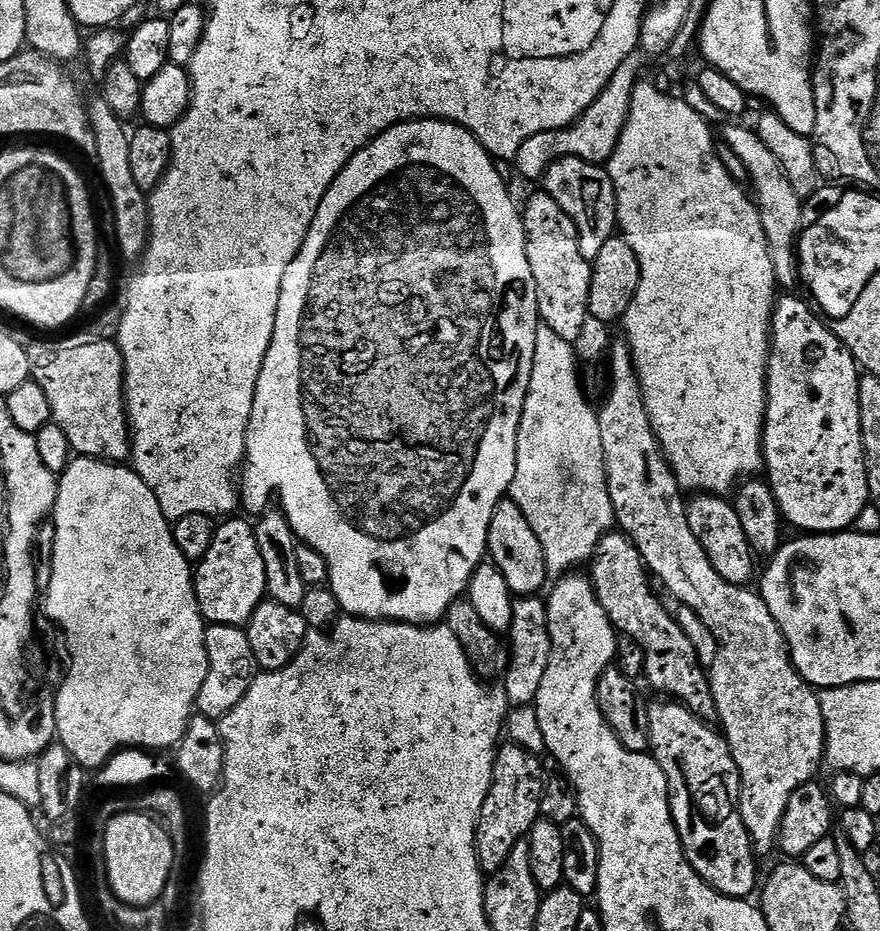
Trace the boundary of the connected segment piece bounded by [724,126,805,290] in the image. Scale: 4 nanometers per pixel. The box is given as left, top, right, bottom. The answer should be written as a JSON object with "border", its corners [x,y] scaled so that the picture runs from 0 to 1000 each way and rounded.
{"border":[[[827,135],[823,140],[823,150],[826,157],[832,161],[833,165],[841,172],[843,179],[850,184],[850,189],[855,192],[855,198],[859,201],[857,205],[857,218],[864,224],[864,233],[866,234],[866,243],[870,247],[870,256],[873,257],[873,267],[877,271],[877,280],[882,287],[882,303],[888,310],[900,311],[903,305],[907,305],[907,284],[902,278],[902,263],[908,259],[914,241],[914,220],[915,216],[909,214],[903,207],[902,202],[898,198],[898,192],[893,189],[889,174],[882,170],[877,162],[870,158],[861,146],[860,141],[845,137],[843,135]]]}

